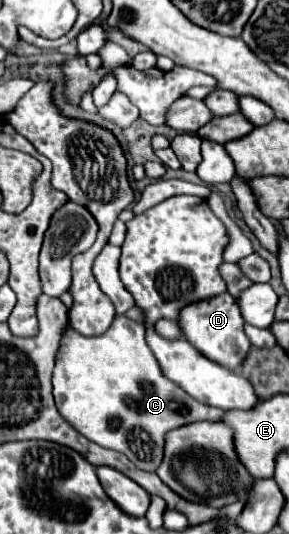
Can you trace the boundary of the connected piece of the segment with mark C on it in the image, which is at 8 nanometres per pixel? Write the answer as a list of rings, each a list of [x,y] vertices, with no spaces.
[[[117,220],[109,238],[115,246],[103,248],[93,268],[97,284],[114,301],[115,320],[111,330],[97,338],[85,338],[67,326],[53,374],[53,396],[61,416],[87,440],[125,454],[139,470],[157,472],[163,460],[165,434],[169,430],[199,420],[219,422],[225,410],[197,402],[175,382],[165,378],[145,342],[144,324],[125,318],[123,311],[135,305],[117,272],[121,256],[121,248],[117,246],[123,244],[125,234],[125,222]]]

